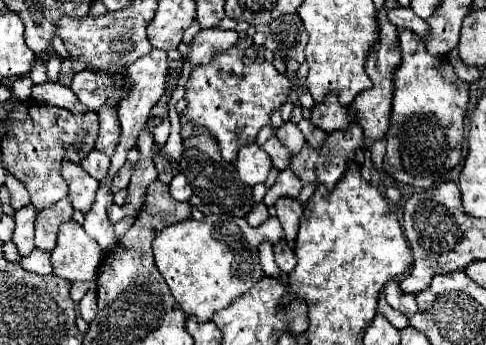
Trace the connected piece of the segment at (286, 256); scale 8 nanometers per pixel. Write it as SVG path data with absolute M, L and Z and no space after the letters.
M280 240L280 242L274 244L274 260L280 266L280 270L286 272L286 274L290 274L294 270L294 266L296 266L294 250L284 240Z

